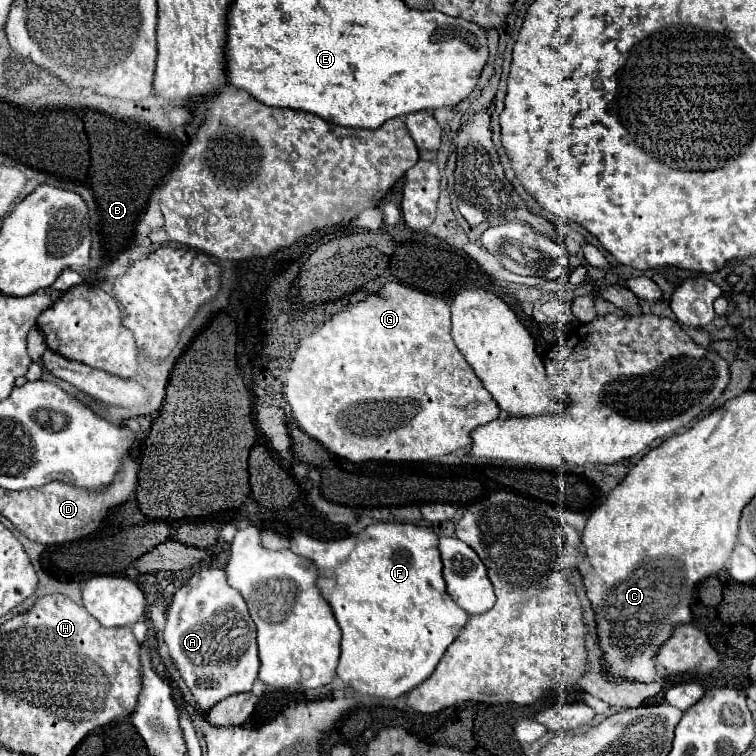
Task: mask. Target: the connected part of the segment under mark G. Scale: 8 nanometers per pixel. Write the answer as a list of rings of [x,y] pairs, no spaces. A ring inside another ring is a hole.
[[[395,280],[367,300],[335,314],[311,336],[305,336],[293,356],[285,386],[291,418],[305,424],[303,432],[321,442],[331,454],[353,464],[427,462],[457,450],[468,450],[469,432],[495,420],[499,408],[457,350],[449,334],[449,318],[451,312],[445,300]]]

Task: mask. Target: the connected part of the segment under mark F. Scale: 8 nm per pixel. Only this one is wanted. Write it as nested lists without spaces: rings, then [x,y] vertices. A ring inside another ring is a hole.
[[[377,522],[377,524],[367,526],[359,534],[353,534],[349,538],[343,538],[343,540],[329,540],[329,542],[315,540],[305,532],[295,532],[293,538],[291,538],[291,550],[305,556],[305,558],[311,558],[315,562],[317,570],[319,570],[319,582],[317,584],[319,584],[323,596],[327,598],[327,602],[331,604],[331,608],[335,612],[335,618],[339,622],[339,628],[343,632],[341,658],[339,658],[339,670],[337,672],[339,672],[339,678],[347,686],[351,686],[359,696],[399,698],[399,696],[409,694],[413,688],[423,684],[433,674],[433,670],[437,668],[437,664],[443,658],[445,650],[459,636],[459,632],[465,628],[465,624],[469,620],[469,616],[463,612],[463,608],[457,606],[455,600],[447,594],[447,586],[445,586],[445,580],[443,580],[443,562],[441,562],[441,552],[439,552],[439,536],[437,536],[437,532],[433,528],[417,526],[417,524],[399,524],[399,522]]]

